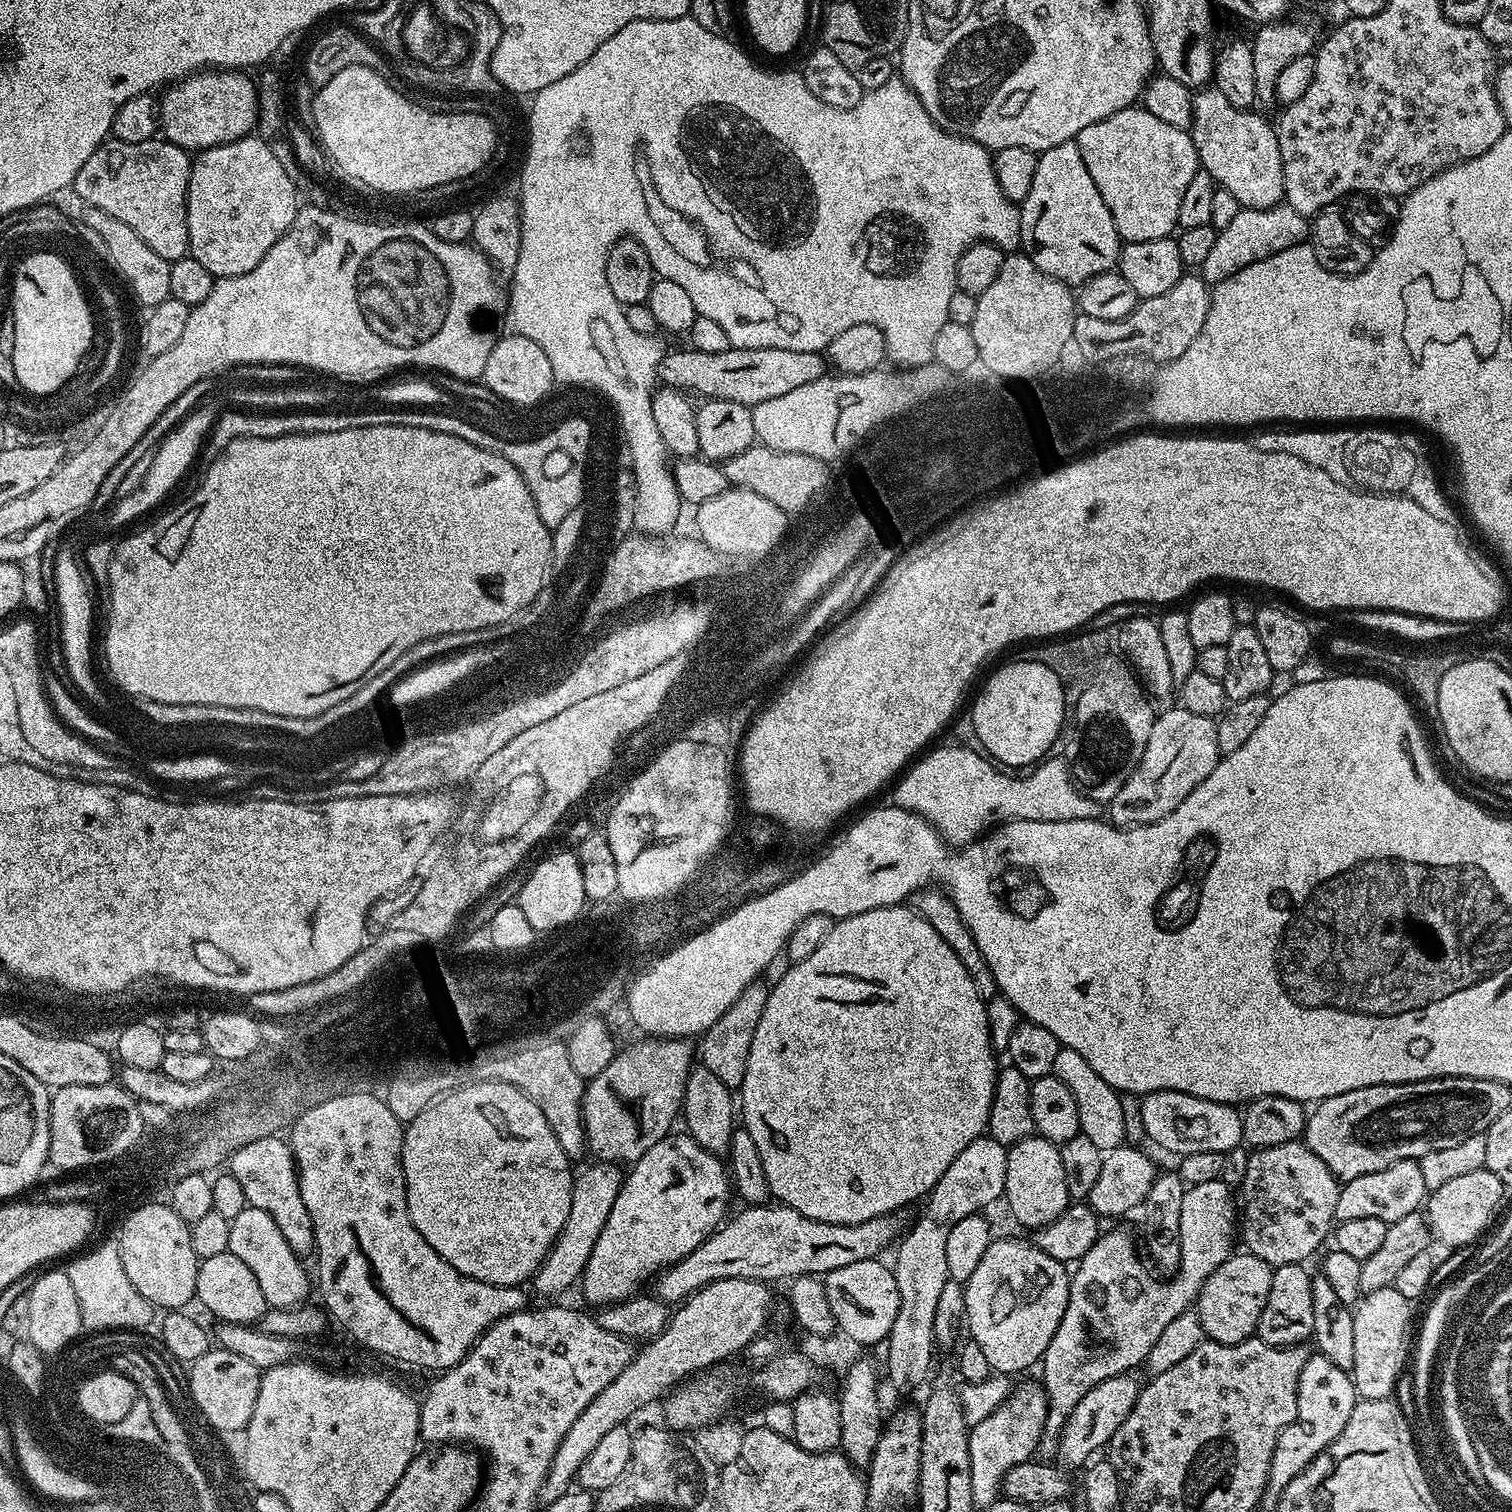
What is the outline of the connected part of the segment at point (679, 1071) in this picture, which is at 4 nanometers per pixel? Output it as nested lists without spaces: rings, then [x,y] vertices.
[[[640,1038],[637,1044],[632,1044],[629,1048],[621,1047],[617,1051],[616,1057],[610,1062],[610,1066],[606,1066],[606,1070],[602,1070],[602,1074],[598,1074],[598,1078],[587,1081],[584,1089],[584,1106],[582,1115],[584,1117],[584,1138],[586,1148],[589,1153],[593,1152],[595,1159],[600,1162],[635,1162],[638,1158],[642,1158],[642,1154],[646,1154],[646,1150],[650,1150],[650,1146],[654,1146],[654,1142],[658,1142],[663,1136],[669,1135],[673,1131],[672,1123],[678,1120],[681,1115],[683,1106],[684,1092],[686,1090],[687,1078],[692,1073],[694,1067],[694,1048],[692,1048],[687,1039],[684,1038]]]

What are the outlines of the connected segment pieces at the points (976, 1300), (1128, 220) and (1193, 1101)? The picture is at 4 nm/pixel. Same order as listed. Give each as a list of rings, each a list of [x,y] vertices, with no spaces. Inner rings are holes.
[[[993,1239],[964,1289],[971,1343],[982,1346],[993,1373],[1024,1372],[1043,1357],[1066,1310],[1069,1269],[1024,1240]]]
[[[1133,106],[1118,110],[1118,114],[1110,114],[1110,118],[1102,118],[1102,122],[1094,122],[1094,126],[1086,126],[1086,130],[1082,130],[1076,135],[1075,142],[1078,150],[1082,150],[1082,162],[1086,162],[1086,170],[1090,170],[1090,178],[1094,178],[1094,186],[1098,186],[1098,194],[1102,194],[1102,202],[1106,202],[1106,206],[1114,218],[1114,226],[1118,230],[1121,241],[1150,242],[1154,238],[1171,237],[1177,231],[1178,209],[1180,209],[1186,186],[1190,186],[1194,174],[1201,171],[1200,155],[1196,153],[1192,137],[1185,129],[1170,126],[1170,122],[1162,122],[1162,118],[1154,118],[1154,114],[1150,114],[1142,106]]]
[[[1158,1090],[1149,1092],[1140,1101],[1145,1134],[1149,1141],[1160,1148],[1173,1152],[1176,1158],[1186,1154],[1202,1154],[1205,1150],[1211,1152],[1228,1152],[1231,1148],[1241,1147],[1244,1139],[1244,1117],[1231,1104],[1219,1104],[1206,1098],[1198,1098],[1194,1094],[1186,1094],[1178,1090]]]

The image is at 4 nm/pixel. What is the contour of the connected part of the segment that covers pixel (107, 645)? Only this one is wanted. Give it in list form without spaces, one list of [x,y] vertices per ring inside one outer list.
[[[362,426],[334,430],[330,434],[290,434],[282,438],[242,438],[230,442],[230,446],[217,460],[207,465],[208,473],[200,480],[200,485],[185,498],[181,504],[164,512],[153,524],[137,530],[133,536],[125,538],[121,544],[115,545],[112,561],[108,567],[108,633],[104,636],[104,656],[108,659],[108,668],[116,679],[116,684],[132,698],[152,699],[160,703],[201,704],[202,706],[250,707],[251,710],[262,710],[267,714],[284,715],[286,718],[310,718],[330,710],[330,706],[338,706],[338,702],[346,702],[350,694],[362,690],[370,678],[382,674],[386,666],[398,662],[406,650],[413,648],[418,642],[429,640],[442,634],[458,634],[479,628],[498,626],[506,622],[514,614],[525,611],[530,602],[533,603],[541,592],[545,581],[544,571],[546,560],[552,552],[553,529],[546,527],[542,518],[538,518],[536,503],[532,491],[522,478],[519,470],[506,458],[494,454],[490,450],[482,450],[470,442],[462,442],[462,438],[454,438],[454,434],[442,434],[425,428],[414,426]]]

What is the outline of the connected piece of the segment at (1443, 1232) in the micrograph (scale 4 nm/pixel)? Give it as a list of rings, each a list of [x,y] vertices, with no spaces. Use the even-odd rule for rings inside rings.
[[[1485,1167],[1446,1182],[1446,1186],[1431,1193],[1426,1200],[1426,1219],[1431,1235],[1450,1250],[1474,1243],[1480,1235],[1484,1236],[1493,1227],[1497,1219],[1496,1211],[1504,1200],[1504,1192],[1506,1185],[1500,1181],[1498,1174]]]

